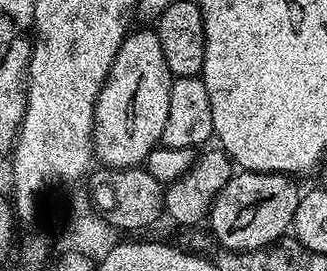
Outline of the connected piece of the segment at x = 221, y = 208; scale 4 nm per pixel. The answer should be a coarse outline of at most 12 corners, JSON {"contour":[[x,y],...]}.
{"contour":[[235,172],[208,214],[221,248],[264,249],[293,226],[284,173]]}

